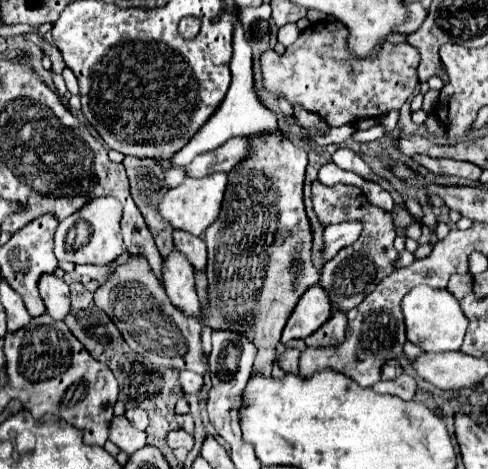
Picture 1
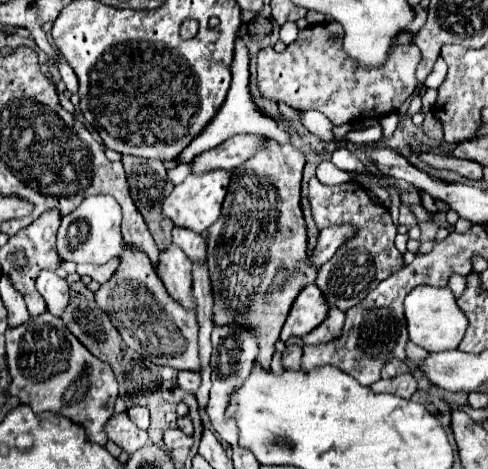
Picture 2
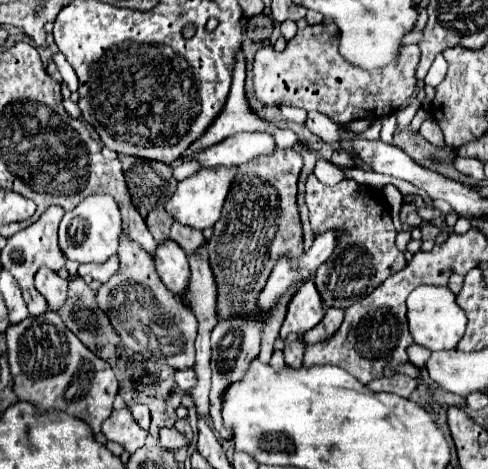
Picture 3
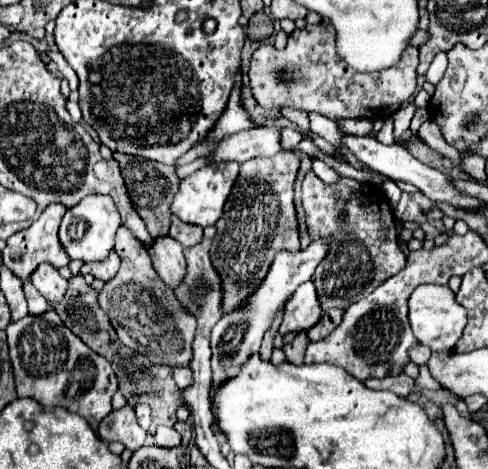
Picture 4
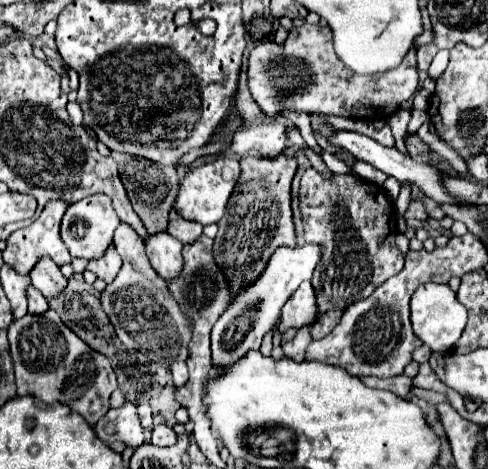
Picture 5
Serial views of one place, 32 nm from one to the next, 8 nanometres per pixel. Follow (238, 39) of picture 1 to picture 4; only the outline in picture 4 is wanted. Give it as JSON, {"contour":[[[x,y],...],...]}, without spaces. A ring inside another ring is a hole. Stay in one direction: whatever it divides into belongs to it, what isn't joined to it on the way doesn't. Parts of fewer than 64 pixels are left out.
{"contour":[[[242,70],[236,72],[234,88],[232,88],[232,94],[230,94],[230,100],[228,100],[228,106],[226,106],[224,114],[214,124],[214,128],[208,132],[204,142],[220,142],[222,138],[232,136],[240,130],[250,130],[250,128],[258,126],[242,106],[242,90],[240,88],[242,88]],[[282,128],[280,130],[280,146],[282,148],[288,148],[288,150],[302,150],[304,140],[302,140],[302,136],[296,130]]]}

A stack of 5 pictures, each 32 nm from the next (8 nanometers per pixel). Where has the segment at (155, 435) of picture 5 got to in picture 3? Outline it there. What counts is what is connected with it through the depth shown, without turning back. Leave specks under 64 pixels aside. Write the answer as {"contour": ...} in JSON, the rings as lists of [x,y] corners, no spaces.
{"contour":[[[162,428],[158,444],[166,450],[178,450],[178,448],[186,448],[190,440],[186,440],[186,436],[180,434],[176,428]]]}

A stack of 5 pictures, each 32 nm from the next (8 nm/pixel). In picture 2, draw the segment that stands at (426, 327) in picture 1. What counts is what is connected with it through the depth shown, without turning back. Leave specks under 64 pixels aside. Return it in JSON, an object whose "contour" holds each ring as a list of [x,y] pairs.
{"contour":[[[416,286],[404,300],[404,316],[406,316],[410,340],[428,352],[442,352],[442,350],[458,348],[458,344],[464,338],[466,324],[468,324],[468,318],[458,308],[456,298],[448,288]]]}

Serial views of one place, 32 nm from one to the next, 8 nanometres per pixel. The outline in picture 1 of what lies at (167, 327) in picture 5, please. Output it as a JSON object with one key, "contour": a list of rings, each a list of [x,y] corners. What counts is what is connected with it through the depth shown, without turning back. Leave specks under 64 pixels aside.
{"contour":[[[128,258],[124,266],[120,266],[102,286],[98,286],[94,292],[94,304],[112,318],[128,346],[146,356],[152,364],[176,370],[192,370],[202,376],[208,372],[208,358],[202,350],[202,324],[176,312],[144,260]]]}

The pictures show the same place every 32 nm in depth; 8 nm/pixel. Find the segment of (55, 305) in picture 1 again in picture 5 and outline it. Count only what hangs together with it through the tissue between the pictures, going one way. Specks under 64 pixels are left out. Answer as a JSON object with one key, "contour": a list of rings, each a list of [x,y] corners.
{"contour":[[[40,260],[40,264],[36,264],[36,268],[30,272],[30,280],[32,286],[46,298],[60,296],[68,284],[68,280],[60,272],[60,266],[52,264],[52,260]]]}

